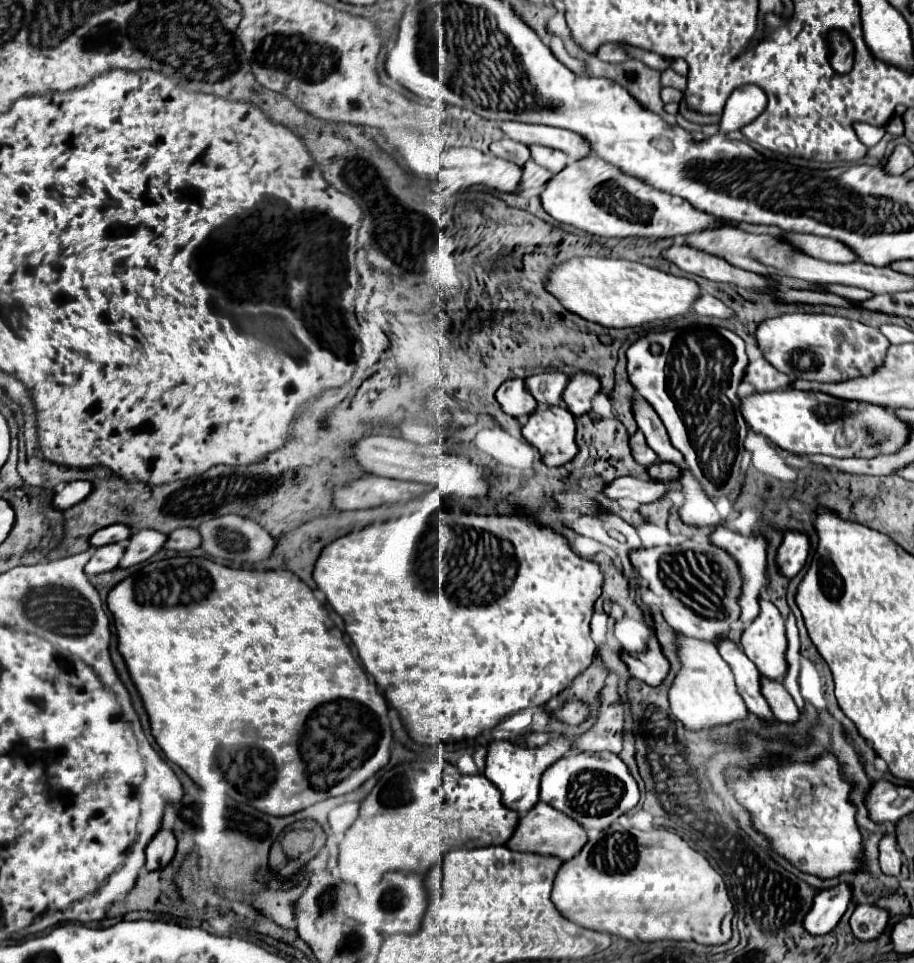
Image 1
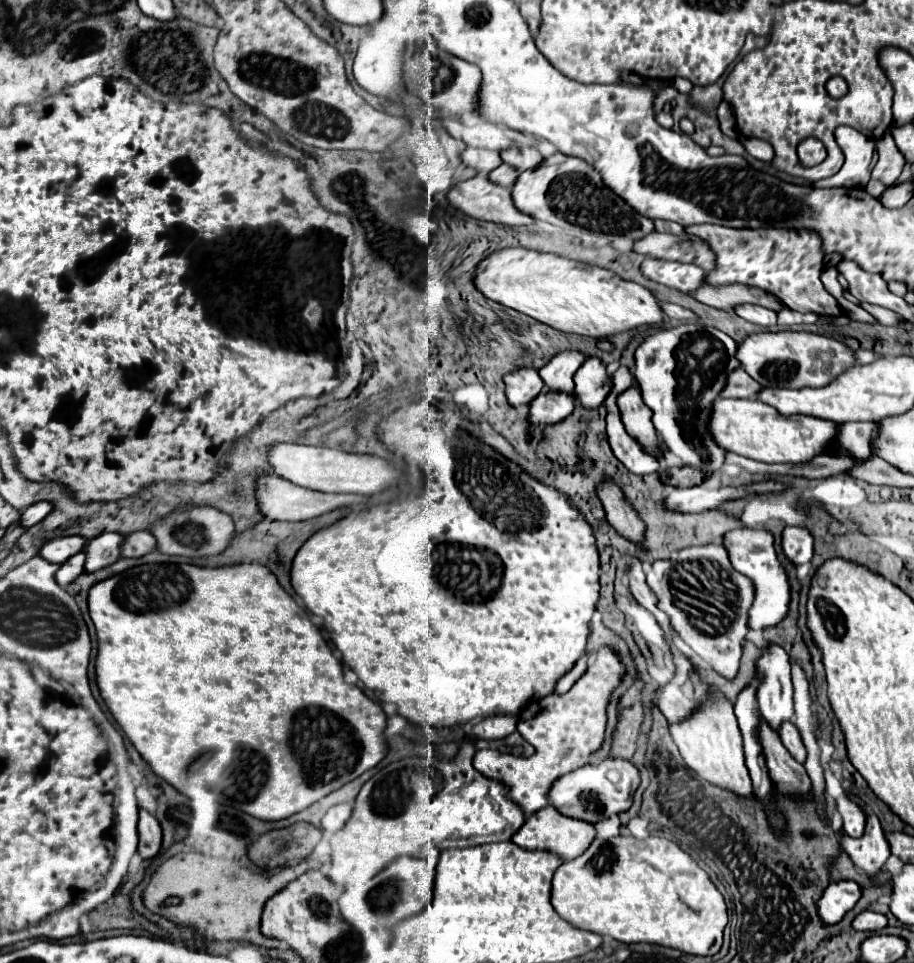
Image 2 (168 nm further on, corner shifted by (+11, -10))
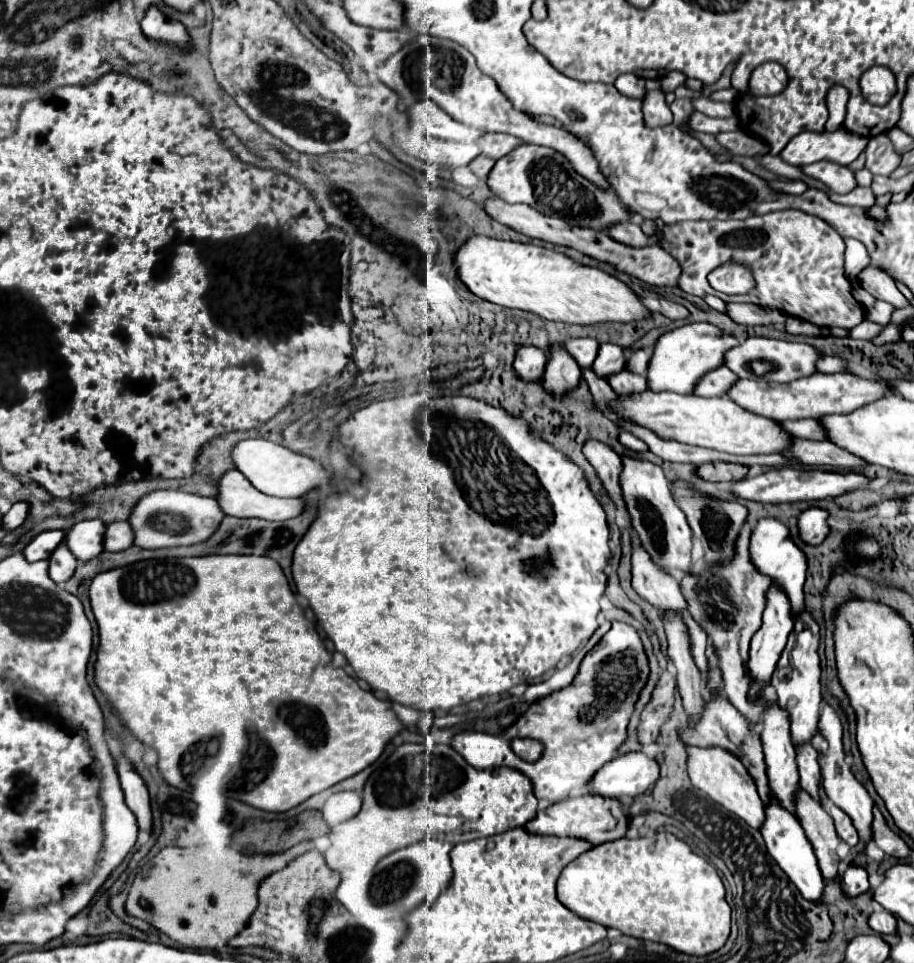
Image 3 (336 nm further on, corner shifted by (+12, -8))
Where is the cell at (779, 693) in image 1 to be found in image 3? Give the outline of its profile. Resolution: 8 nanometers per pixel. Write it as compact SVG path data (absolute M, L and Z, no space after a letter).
M801 746L797 748L797 766L801 774L801 786L809 792L817 802L821 802L819 796L819 784L821 784L821 768L817 762L817 752L813 746Z

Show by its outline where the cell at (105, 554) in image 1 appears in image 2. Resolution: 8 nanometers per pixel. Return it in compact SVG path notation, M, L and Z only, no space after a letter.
M80 552L80 554L76 554L74 558L66 560L66 562L60 566L60 570L56 572L58 584L60 584L62 588L68 588L70 582L74 582L80 574L84 574L84 562L86 562L86 554L84 554L84 552Z

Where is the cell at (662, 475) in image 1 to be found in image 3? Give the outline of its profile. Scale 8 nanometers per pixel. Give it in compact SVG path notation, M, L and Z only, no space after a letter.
M709 462L699 466L699 476L711 482L735 482L747 476L747 466L727 464L727 462Z

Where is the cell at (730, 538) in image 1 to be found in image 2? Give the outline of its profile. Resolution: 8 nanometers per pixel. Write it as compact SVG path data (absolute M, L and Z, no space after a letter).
M736 528L728 530L722 538L726 546L728 558L740 574L748 576L754 582L754 602L750 606L750 630L762 630L764 626L778 624L786 612L790 602L790 586L786 572L782 570L776 552L774 552L774 536L764 528Z

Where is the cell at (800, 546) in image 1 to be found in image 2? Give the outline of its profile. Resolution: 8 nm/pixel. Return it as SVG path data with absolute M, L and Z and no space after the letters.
M786 526L784 532L782 532L784 556L794 566L800 566L800 564L806 564L806 562L812 560L812 552L814 552L812 544L814 544L814 538L812 538L812 534L806 528Z

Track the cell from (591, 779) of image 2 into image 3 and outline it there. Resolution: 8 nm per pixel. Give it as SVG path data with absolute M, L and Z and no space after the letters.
M629 752L607 762L591 780L591 792L617 796L619 800L635 798L659 778L659 762L645 752Z

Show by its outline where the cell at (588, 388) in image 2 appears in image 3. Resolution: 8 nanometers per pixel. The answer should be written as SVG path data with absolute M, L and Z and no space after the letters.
M601 344L597 360L593 362L593 370L607 378L615 372L621 372L625 368L627 360L625 360L625 348L617 346L617 344Z

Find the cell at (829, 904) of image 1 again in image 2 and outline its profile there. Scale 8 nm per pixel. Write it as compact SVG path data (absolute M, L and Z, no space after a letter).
M852 880L830 882L830 886L822 892L816 902L818 914L822 918L822 926L832 926L842 920L842 916L858 902L860 886Z

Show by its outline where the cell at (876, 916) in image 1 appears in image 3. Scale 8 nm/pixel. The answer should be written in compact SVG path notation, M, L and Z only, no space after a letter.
M879 912L869 918L869 926L877 934L897 934L897 918L889 912Z

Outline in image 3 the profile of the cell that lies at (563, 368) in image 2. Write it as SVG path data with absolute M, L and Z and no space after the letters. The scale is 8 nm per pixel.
M569 338L565 342L565 348L577 360L579 366L591 366L595 356L597 356L599 342L593 338Z

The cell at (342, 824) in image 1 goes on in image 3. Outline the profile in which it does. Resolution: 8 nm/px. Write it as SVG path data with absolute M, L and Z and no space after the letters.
M337 792L323 806L323 818L329 826L353 818L361 810L361 796L357 792Z

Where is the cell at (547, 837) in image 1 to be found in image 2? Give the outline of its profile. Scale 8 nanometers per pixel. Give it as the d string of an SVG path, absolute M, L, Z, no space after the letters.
M546 806L526 818L526 822L518 830L518 834L514 834L512 842L524 850L552 852L552 854L560 856L562 860L572 860L572 858L580 856L590 846L590 842L594 840L594 834L596 832L594 832L592 824L582 822L582 820L574 820L574 818L566 818L566 816L558 814L556 810L552 810L552 806Z

